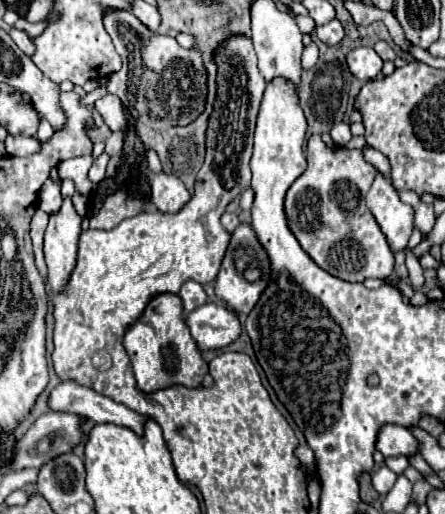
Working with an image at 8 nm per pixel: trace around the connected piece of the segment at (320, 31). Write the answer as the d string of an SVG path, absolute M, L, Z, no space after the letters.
M334 19L334 21L326 23L324 27L318 27L318 29L316 29L316 37L318 37L320 41L324 41L326 45L336 45L336 43L344 37L344 29L342 29L340 21Z

